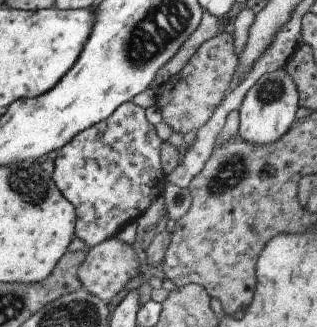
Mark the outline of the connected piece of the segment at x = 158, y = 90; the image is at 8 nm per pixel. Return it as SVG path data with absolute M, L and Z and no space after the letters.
M220 19L218 20L218 25L219 31L216 35L202 42L178 72L152 89L155 98L153 106L161 112L161 120L168 124L174 133L186 134L199 129L212 116L217 104L228 91L230 80L232 80L233 73L237 67L238 58L233 49L233 35L223 31L224 24Z

